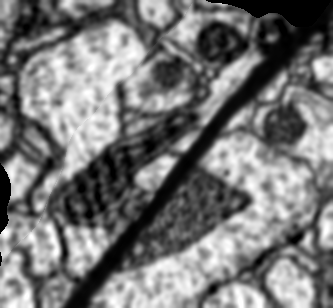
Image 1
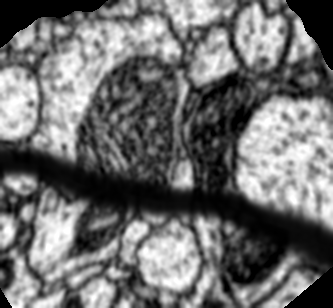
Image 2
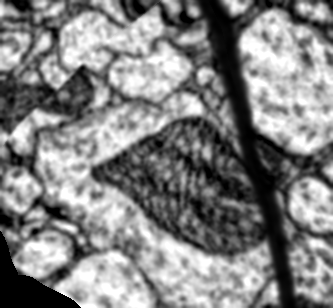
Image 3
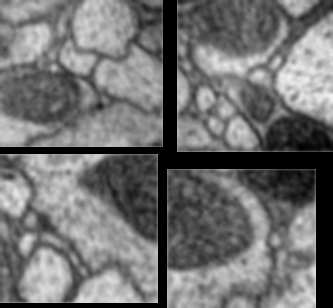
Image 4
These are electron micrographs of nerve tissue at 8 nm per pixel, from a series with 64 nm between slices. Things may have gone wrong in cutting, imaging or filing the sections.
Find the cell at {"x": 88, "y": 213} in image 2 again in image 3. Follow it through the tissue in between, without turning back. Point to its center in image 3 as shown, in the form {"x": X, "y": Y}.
{"x": 11, "y": 120}

